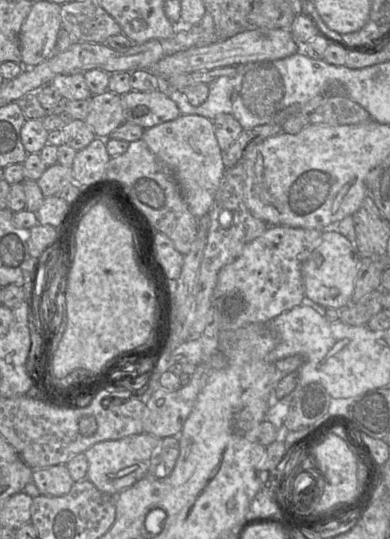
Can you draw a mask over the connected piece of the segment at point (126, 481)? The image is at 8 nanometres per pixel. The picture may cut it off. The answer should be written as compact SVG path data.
M142 432L121 439L100 441L92 445L84 452L88 460L87 479L101 492L117 495L146 476L151 456L159 447L161 440Z

